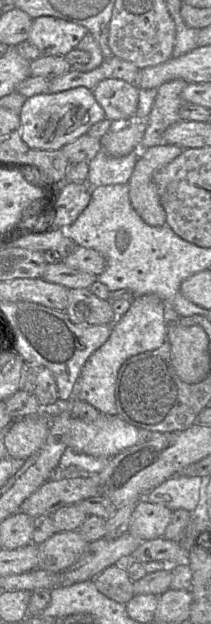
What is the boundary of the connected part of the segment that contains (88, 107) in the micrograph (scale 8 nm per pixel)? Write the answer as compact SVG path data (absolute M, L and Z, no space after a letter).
M76 87L62 92L45 92L26 99L20 111L21 138L33 149L59 150L87 133L89 128L106 118L91 89Z

